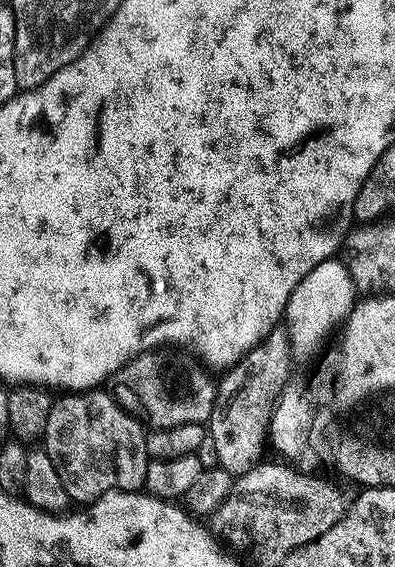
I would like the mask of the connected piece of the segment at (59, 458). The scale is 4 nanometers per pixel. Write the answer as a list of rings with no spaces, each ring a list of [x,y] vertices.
[[[103,389],[63,393],[52,402],[41,440],[72,504],[90,505],[112,491],[138,492],[143,487],[149,456],[144,424]]]

